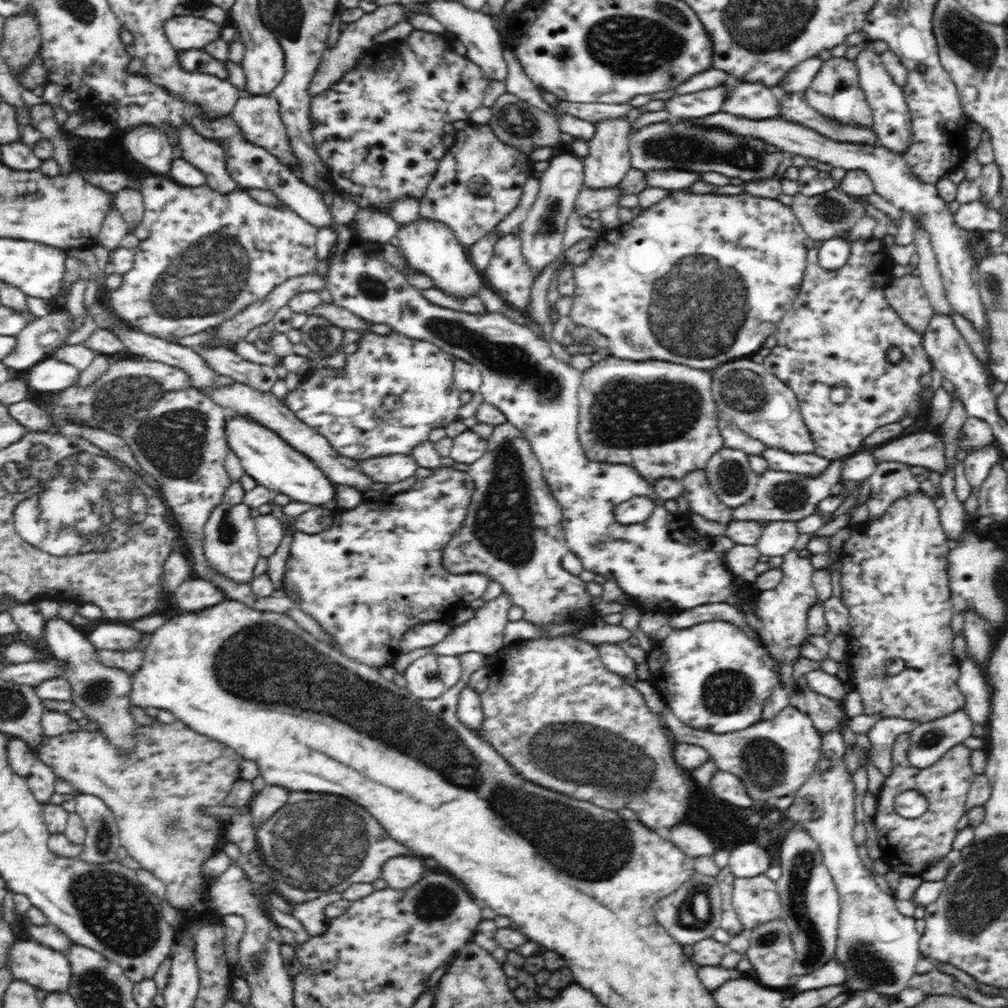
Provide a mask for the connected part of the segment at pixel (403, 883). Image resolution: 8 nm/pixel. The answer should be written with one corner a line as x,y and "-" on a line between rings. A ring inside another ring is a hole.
394,856
384,862
382,878
388,887
402,890
414,886
422,878
424,868
418,858
412,856

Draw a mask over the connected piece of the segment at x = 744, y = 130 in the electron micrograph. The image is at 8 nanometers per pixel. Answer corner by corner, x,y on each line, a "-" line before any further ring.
712,114
702,120
694,120
694,124
702,126
714,126
724,131
728,131
735,136
750,136
762,140
771,145
775,145
779,150
787,155
798,155
806,159
814,159
820,163
832,165
834,168
844,168
844,170
863,170
872,180
876,194
894,204
899,210
907,212
911,219
919,226
923,226
928,231
930,242
937,260
937,265
945,284
945,295
954,313
964,316
972,322
976,330
981,331
987,324
987,317
984,305
980,300
978,287
975,286
972,272
976,261
972,255
972,245
976,236
971,231
961,229
954,221
954,215
948,209
947,202
939,195
934,184
922,182
908,167
904,156
887,150
884,146
865,145
862,143
840,142
832,140
814,129
802,126
797,122
788,122
777,116
774,118
762,118
762,120
750,120
735,114

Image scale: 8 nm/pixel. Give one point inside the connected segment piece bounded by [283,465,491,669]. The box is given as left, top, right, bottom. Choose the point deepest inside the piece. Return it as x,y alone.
377,572

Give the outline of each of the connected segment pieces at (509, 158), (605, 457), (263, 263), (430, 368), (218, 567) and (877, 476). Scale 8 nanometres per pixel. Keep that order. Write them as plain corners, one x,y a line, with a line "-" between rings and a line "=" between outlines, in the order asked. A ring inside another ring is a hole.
473,122
455,131
454,147
437,164
437,171
430,181
424,196
419,200
420,216
442,222
454,231
456,238
465,246
471,246
491,233
520,202
524,181
533,176
533,161
528,155
501,142
488,124
=
610,355
596,362
592,368
582,372
577,394
580,405
577,431
584,453
594,462
634,466
651,484
662,478
681,480
693,470
704,471
710,457
723,447
710,374
708,370
694,370
665,360
634,362
=
152,175
145,176
140,181
140,192
144,199
144,216
142,216
142,224
148,229
149,236
146,240
140,240
139,245
134,250
134,266
130,272
122,274
124,280
122,285
115,291
110,291
107,299
104,301
106,307
114,313
128,327
142,331
149,335
157,336
171,342
174,339
180,339
184,336
192,336
198,334
206,328
217,327
224,321
230,320
236,316
241,310
244,310
250,304
262,300
268,296
270,292
286,283
288,278
294,276
306,276
306,274
314,274
316,271
316,241
319,229
300,218
298,214
290,210
282,203
279,209
268,205
260,204
248,193
247,190
239,188
229,193
219,193
210,188
210,185
202,185
198,187
188,187
183,184
176,183
170,175
=
373,332
362,334
356,342
358,349
346,355
344,368
317,366
310,375
300,382
300,386
289,391
286,406
310,428
328,439
334,450
346,458
366,460
388,455
410,455
418,444
428,441
428,434
434,428
446,428
457,420
458,410
463,405
461,390
454,384
454,355
428,342
408,338
398,332
380,335
-
398,396
398,403
392,410
386,410
384,398
=
221,502
212,512
205,527
203,552
208,565
218,574
223,574
238,584
251,584
255,577
254,568
261,558
255,520
250,516
251,510
243,502
240,504
=
901,462
880,463
869,479
868,522
882,519
899,499
922,490
921,483
910,473
910,466

